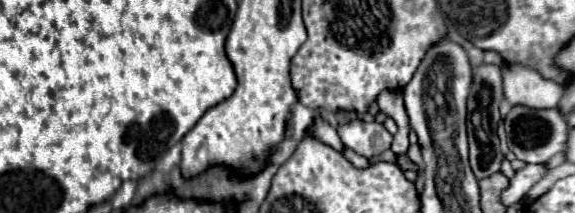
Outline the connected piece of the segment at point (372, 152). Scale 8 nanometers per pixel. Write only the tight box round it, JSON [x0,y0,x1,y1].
[337,121,391,157]

